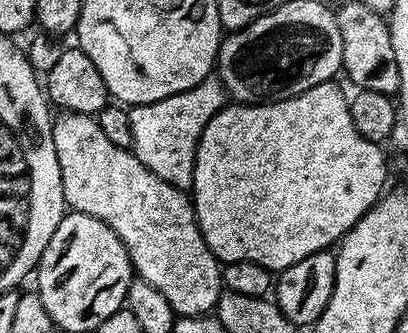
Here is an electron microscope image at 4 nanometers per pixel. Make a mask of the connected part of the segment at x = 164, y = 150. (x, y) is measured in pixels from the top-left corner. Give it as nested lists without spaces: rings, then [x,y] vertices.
[[[217,74],[202,79],[196,86],[180,94],[172,94],[151,104],[135,104],[129,109],[132,126],[132,151],[156,178],[164,178],[172,186],[189,189],[194,182],[194,163],[204,126],[222,108],[227,107],[228,93]]]

